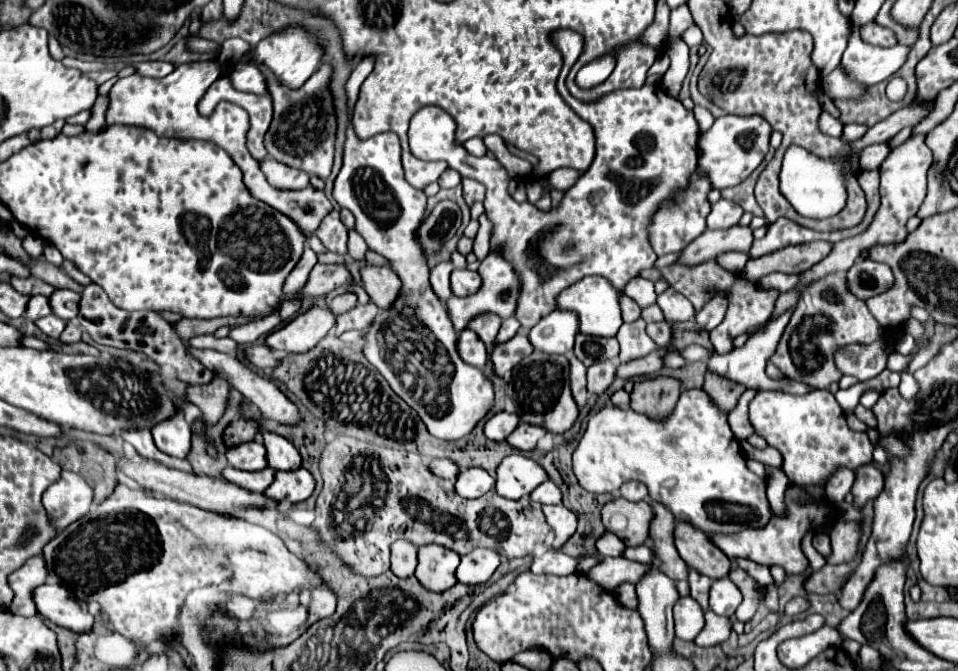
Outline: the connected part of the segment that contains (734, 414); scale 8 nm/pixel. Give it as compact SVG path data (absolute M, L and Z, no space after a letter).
M744 391L738 405L728 415L728 425L730 425L730 429L738 441L748 441L748 437L754 433L748 419L748 406L754 395L756 395L756 391Z

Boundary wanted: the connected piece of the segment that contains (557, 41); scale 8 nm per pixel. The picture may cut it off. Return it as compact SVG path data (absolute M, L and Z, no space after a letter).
M558 29L552 35L554 47L562 53L563 66L558 77L558 93L562 99L584 119L594 127L596 133L596 155L588 171L580 175L576 185L572 185L564 197L562 203L556 209L542 211L534 207L532 203L518 203L514 201L506 191L506 169L490 157L474 157L470 155L462 145L454 143L454 119L440 107L422 107L410 121L408 139L410 139L410 151L414 157L422 161L444 160L452 169L456 169L462 177L472 178L486 186L484 199L484 213L492 223L492 237L490 237L490 251L498 251L502 247L502 255L514 263L514 271L522 275L522 295L518 297L518 307L514 317L520 321L522 329L532 329L542 317L552 313L556 309L556 295L580 281L582 277L598 275L612 283L612 287L618 287L622 291L630 279L638 275L640 269L648 269L656 261L656 253L652 251L648 243L646 225L650 223L650 215L656 211L656 207L668 199L674 191L684 189L688 183L690 173L696 167L698 159L698 123L692 115L692 111L684 109L684 105L672 97L666 95L660 87L644 85L640 89L624 89L606 93L596 101L580 101L566 89L564 81L571 67L581 54L584 40L576 31L570 29Z

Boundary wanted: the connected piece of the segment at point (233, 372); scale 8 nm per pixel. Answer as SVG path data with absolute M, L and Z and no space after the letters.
M190 347L190 355L194 355L194 359L198 359L204 367L214 371L216 375L222 375L222 379L226 379L230 385L234 385L248 401L252 401L256 407L260 407L264 419L278 421L278 423L288 423L288 425L294 425L294 423L300 421L298 407L274 385L274 381L256 373L256 371L252 371L252 369L248 369L236 357L220 353L220 351L212 351L212 349L194 349L194 347Z

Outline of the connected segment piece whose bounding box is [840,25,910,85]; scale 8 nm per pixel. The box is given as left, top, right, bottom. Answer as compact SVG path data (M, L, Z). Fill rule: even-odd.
M854 25L840 67L846 71L848 79L854 79L856 83L874 85L894 75L906 61L908 51L910 47L906 45L894 45L890 49L868 45L860 39L858 27Z

